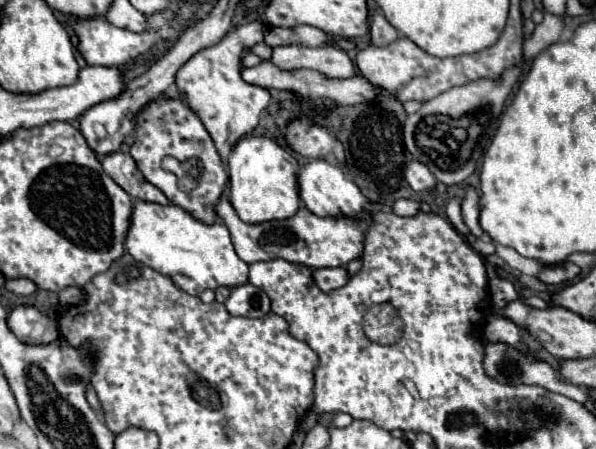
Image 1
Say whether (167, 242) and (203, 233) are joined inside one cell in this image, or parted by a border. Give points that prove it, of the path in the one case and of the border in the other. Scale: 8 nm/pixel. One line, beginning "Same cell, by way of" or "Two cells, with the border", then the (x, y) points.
Same cell, by way of (194, 247)

